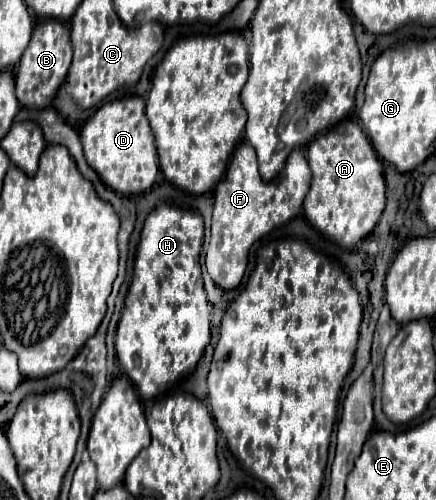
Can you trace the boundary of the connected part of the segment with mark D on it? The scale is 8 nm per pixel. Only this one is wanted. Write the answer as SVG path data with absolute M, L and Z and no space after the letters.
M140 96L120 98L104 104L82 128L80 140L88 166L96 170L102 182L124 196L150 190L158 176L156 140L146 118L146 102Z

